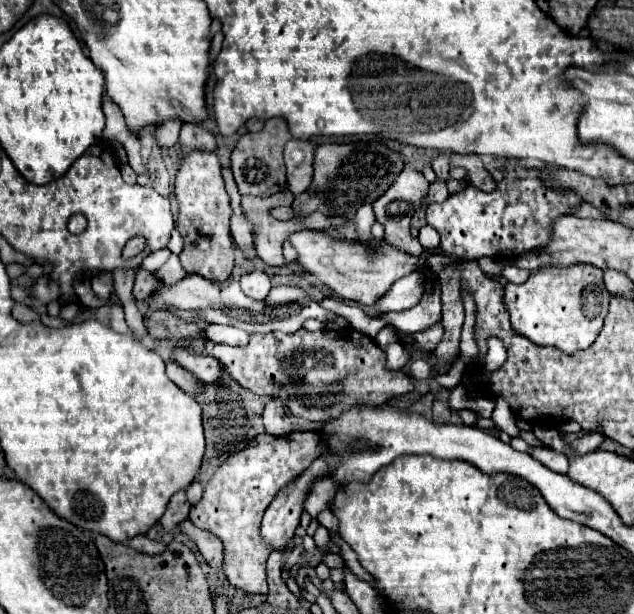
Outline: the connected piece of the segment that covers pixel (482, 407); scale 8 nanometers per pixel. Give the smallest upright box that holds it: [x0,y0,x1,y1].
[472,396,496,418]

